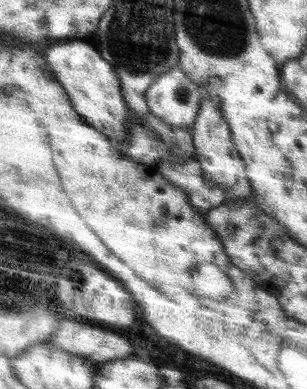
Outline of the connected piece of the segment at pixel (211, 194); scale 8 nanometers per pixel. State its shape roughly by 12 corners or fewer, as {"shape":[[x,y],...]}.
{"shape":[[196,160],[160,161],[166,180],[188,192],[194,209],[224,204],[228,188],[204,178]]}

